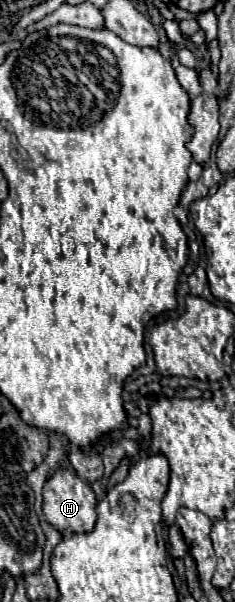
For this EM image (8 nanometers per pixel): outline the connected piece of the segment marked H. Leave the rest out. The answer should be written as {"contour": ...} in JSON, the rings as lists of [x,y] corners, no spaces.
{"contour":[[[67,469],[55,471],[43,487],[43,515],[45,515],[47,523],[53,525],[61,533],[63,531],[89,533],[97,521],[95,507],[97,507],[97,499],[95,499],[95,493],[91,491],[89,483],[85,483],[83,479],[79,479],[75,473],[67,471]]]}

